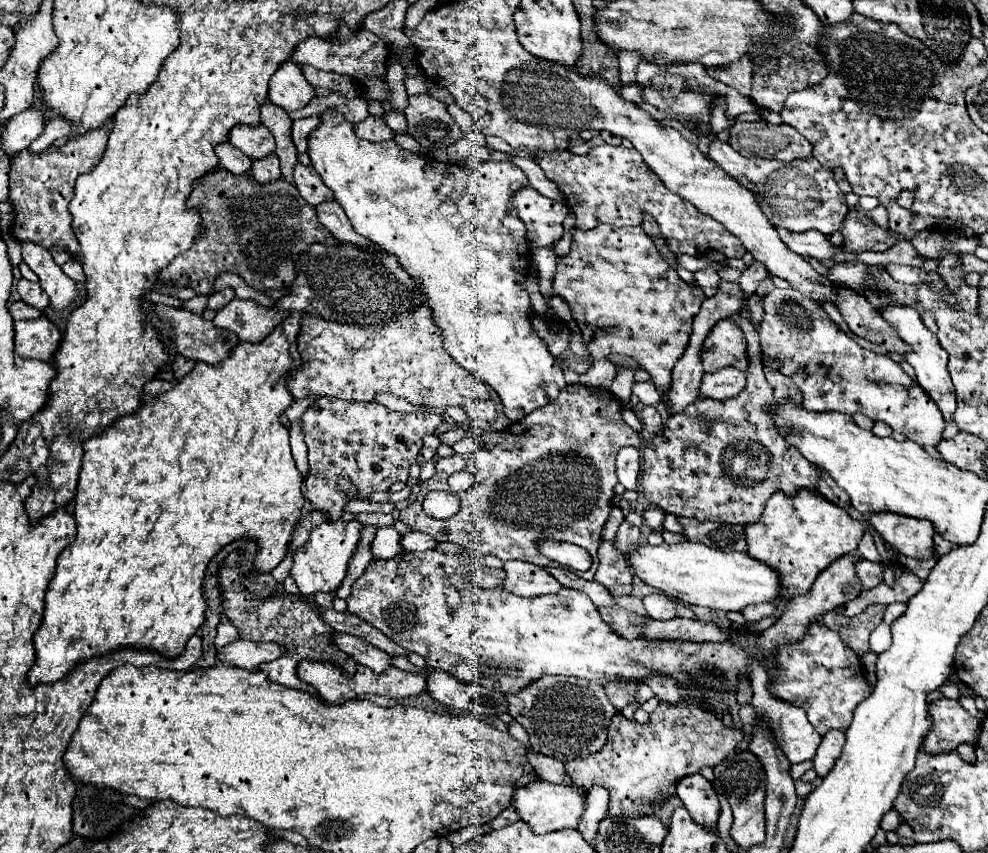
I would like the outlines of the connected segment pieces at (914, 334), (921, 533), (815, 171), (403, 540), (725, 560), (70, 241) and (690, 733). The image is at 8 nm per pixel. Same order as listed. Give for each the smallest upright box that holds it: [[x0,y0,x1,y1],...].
[[882,307,956,421],[870,513,934,559],[708,135,848,235],[400,531,436,553],[628,541,780,611],[8,129,108,255],[566,703,744,819]]

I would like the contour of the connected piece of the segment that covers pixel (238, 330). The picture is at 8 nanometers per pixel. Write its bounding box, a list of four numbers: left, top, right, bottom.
[214,299,288,343]

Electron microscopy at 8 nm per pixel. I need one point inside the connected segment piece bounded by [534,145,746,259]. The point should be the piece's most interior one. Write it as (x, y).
(612, 185)

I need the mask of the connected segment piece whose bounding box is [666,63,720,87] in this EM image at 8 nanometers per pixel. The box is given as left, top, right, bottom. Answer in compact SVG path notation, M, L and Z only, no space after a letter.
M688 63L688 65L668 65L666 67L668 73L678 73L678 75L684 75L686 81L690 85L708 85L712 87L712 83L720 83L716 79L712 79L706 71L704 71L704 65L700 63Z

